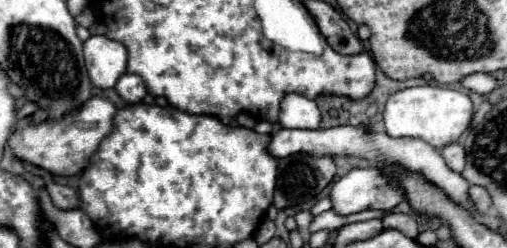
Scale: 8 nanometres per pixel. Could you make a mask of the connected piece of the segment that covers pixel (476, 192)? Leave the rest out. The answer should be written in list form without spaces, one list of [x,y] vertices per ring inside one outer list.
[[[471,185],[471,187],[469,187],[469,197],[471,197],[471,201],[475,203],[475,207],[477,207],[481,213],[491,211],[491,195],[487,193],[487,189],[483,189],[483,187],[479,187],[479,185]]]

